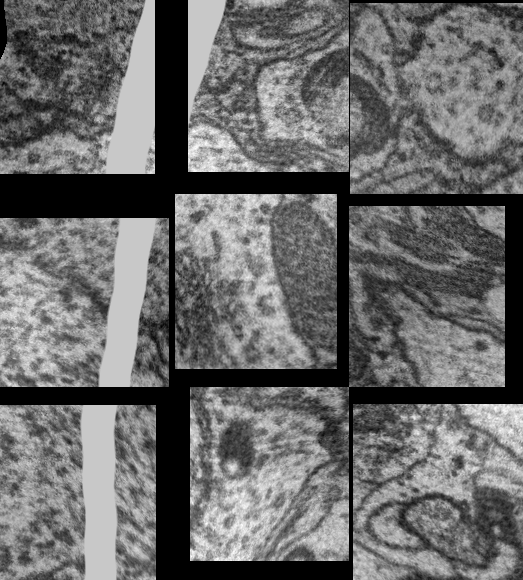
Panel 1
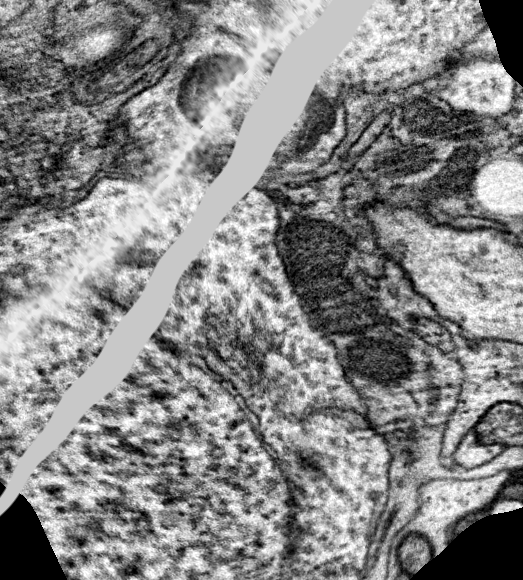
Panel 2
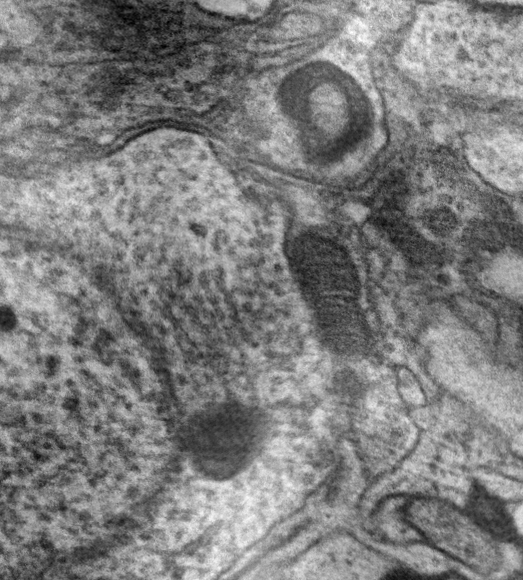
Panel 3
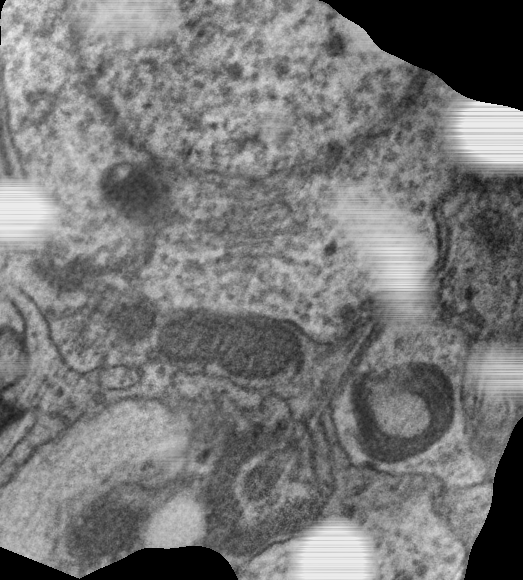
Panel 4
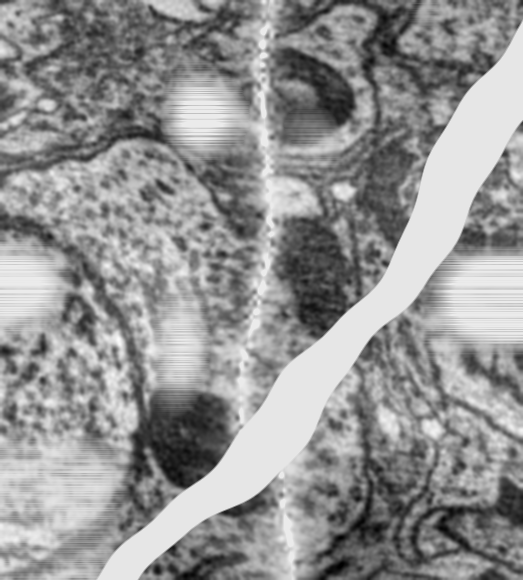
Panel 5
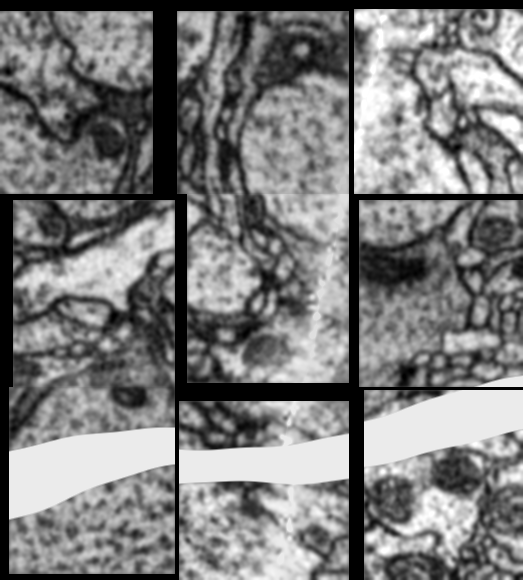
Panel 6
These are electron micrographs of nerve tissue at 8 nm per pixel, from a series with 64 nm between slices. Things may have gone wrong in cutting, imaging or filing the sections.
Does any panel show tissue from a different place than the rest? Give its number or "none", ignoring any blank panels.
6

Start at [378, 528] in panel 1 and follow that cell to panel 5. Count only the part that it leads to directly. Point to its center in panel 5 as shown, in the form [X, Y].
[430, 540]

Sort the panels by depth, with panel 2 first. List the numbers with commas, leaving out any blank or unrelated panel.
2, 1, 4, 3, 5

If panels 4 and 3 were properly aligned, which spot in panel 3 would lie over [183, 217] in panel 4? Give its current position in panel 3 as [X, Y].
[227, 396]

